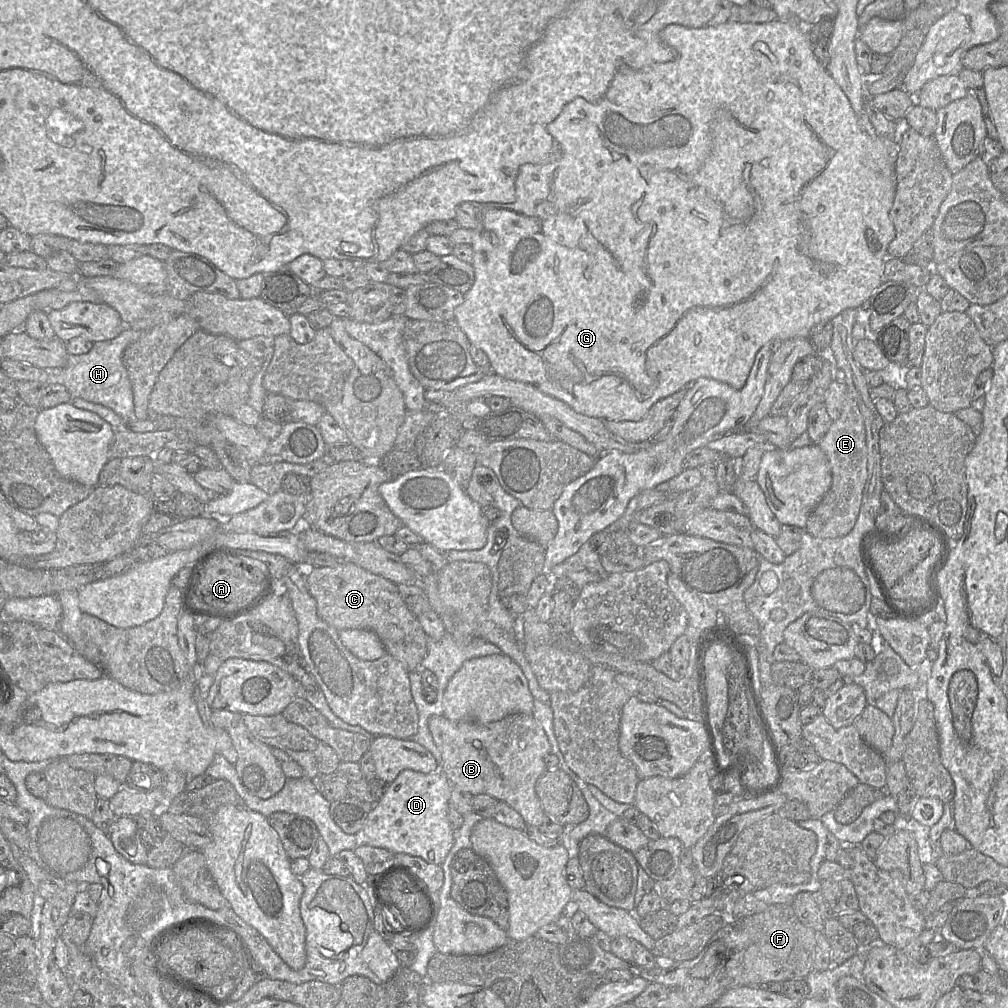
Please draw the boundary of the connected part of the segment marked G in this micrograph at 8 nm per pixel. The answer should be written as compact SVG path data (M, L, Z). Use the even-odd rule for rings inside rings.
M776 19L768 23L726 22L715 27L704 26L689 28L680 24L669 24L660 32L664 43L674 48L677 57L669 62L655 63L642 70L621 67L614 75L604 97L596 103L576 98L566 104L557 118L548 124L548 133L555 138L561 148L561 156L546 164L524 164L515 172L515 200L509 204L477 205L478 225L474 230L474 251L472 267L474 282L464 294L464 301L454 310L454 320L467 336L471 345L483 350L491 364L491 372L503 378L528 383L546 395L552 396L569 405L575 412L585 416L612 421L639 421L659 400L666 398L684 387L689 387L701 377L723 382L734 389L744 387L759 349L768 343L808 337L816 325L831 321L843 310L860 308L882 282L884 263L888 255L888 246L895 238L895 227L889 212L893 206L897 178L895 164L899 144L892 139L868 134L859 125L851 103L841 87L832 78L827 68L822 66L813 54L813 48L805 27L796 20Z

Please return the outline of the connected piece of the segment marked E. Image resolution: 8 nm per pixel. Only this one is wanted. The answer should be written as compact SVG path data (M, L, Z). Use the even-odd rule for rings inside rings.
M847 395L844 401L840 417L833 421L817 445L829 461L832 484L808 517L804 530L816 538L843 537L853 529L857 521L868 477L868 452L864 420L856 401L850 395Z

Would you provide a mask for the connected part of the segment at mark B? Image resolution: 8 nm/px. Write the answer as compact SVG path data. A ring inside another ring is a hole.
M511 714L488 724L474 720L451 721L444 715L433 715L429 718L428 727L441 752L440 771L453 787L473 796L490 795L516 810L526 825L541 826L545 812L535 786L538 778L547 771L545 757L552 748L533 714Z

